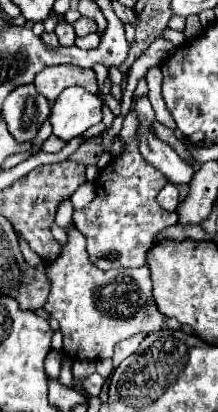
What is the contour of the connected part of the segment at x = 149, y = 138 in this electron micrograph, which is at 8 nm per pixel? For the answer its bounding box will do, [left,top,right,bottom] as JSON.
[138,97,194,185]

